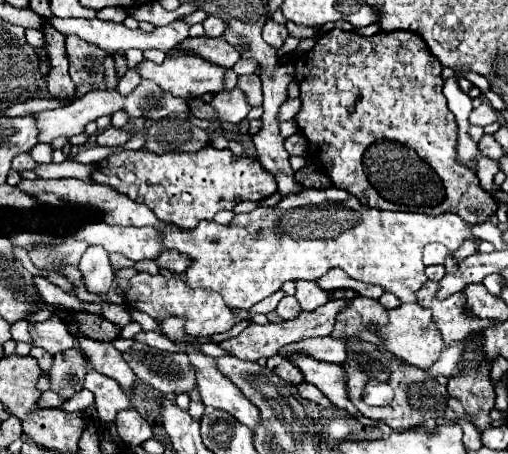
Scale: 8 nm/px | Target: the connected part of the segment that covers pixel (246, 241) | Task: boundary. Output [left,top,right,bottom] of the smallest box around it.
[17,180,475,310]

